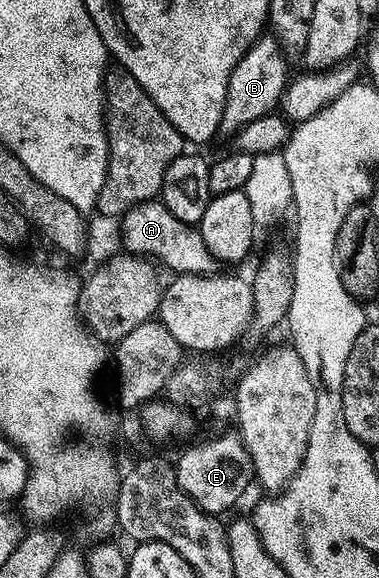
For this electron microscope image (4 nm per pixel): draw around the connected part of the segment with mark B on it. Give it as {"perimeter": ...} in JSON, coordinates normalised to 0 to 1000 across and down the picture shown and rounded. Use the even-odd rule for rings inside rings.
{"perimeter":[[[689,61],[675,73],[649,88],[649,95],[617,116],[602,145],[602,170],[580,201],[578,228],[617,234],[649,213],[670,213],[670,206],[699,202],[741,180],[752,149],[765,140],[760,130],[760,106],[747,80],[726,62]]]}

